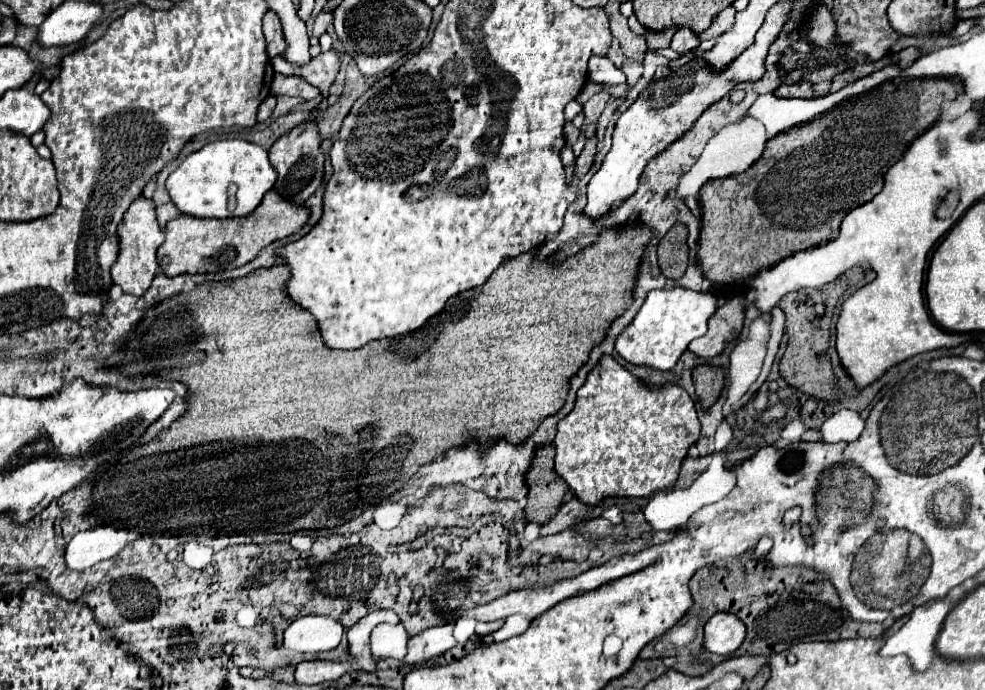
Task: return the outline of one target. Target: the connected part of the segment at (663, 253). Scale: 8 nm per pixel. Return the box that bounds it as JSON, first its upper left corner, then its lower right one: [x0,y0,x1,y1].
[659,224,687,278]

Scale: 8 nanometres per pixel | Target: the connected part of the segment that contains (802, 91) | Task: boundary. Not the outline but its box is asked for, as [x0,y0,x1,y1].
[774,80,813,98]

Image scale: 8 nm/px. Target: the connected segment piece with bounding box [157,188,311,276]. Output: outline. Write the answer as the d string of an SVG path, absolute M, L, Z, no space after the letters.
M273 188L249 216L225 219L179 216L169 220L165 226L165 242L157 250L157 260L163 274L167 276L179 276L185 272L215 274L221 270L233 270L253 260L271 242L299 232L309 216L311 208L281 198Z

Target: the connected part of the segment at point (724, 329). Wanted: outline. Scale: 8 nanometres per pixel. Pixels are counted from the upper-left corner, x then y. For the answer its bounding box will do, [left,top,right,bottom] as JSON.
[689,296,745,358]

